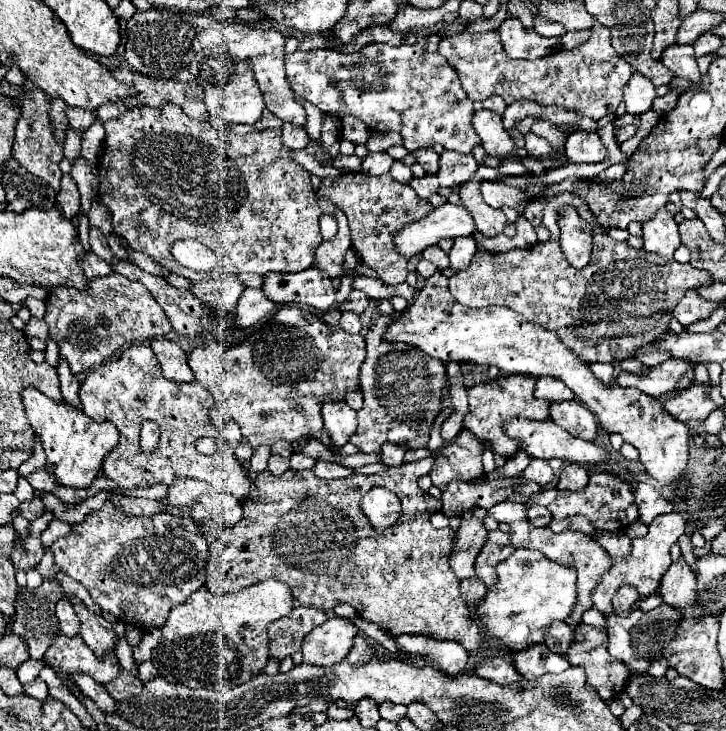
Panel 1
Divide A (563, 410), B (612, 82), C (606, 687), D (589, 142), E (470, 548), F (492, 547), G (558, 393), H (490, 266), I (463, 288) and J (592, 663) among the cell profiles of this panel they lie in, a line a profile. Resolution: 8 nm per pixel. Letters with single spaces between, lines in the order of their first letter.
A
B
C J
D
E
F
G
H I

